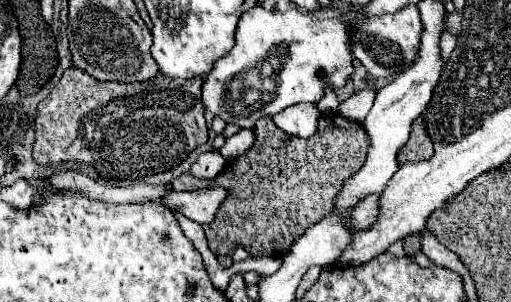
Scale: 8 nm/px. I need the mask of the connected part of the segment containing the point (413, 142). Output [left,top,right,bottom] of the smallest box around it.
[397,117,433,163]

